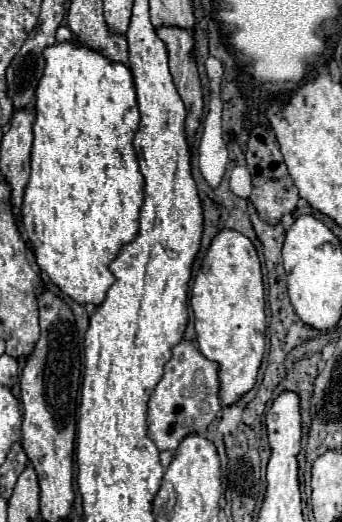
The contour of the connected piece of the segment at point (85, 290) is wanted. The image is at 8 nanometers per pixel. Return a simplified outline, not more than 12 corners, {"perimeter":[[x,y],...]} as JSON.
{"perimeter":[[47,47],[21,223],[101,305],[139,231],[125,65]]}

